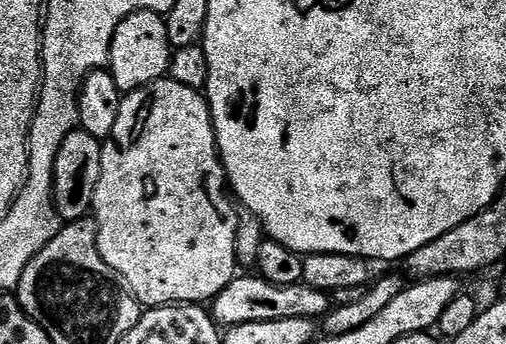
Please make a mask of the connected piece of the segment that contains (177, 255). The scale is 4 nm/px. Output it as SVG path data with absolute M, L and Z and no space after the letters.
M168 78L157 80L145 88L128 93L122 99L119 119L115 121L111 142L106 143L101 149L101 177L95 190L92 215L97 221L97 245L103 262L107 262L110 270L123 281L124 287L136 296L138 304L145 308L160 308L163 304L201 304L212 301L214 296L220 294L239 272L237 231L240 218L238 209L238 205L231 199L225 168L221 164L221 153L217 151L217 134L211 118L208 99L202 93L191 90L191 86L183 86Z

